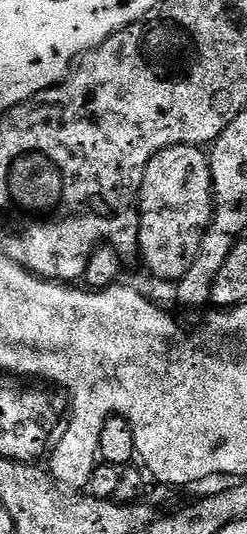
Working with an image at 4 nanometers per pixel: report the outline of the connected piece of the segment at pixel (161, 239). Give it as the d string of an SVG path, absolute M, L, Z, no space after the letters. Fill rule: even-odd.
M162 147L143 173L139 257L157 279L181 279L195 261L213 216L208 154L200 147Z

